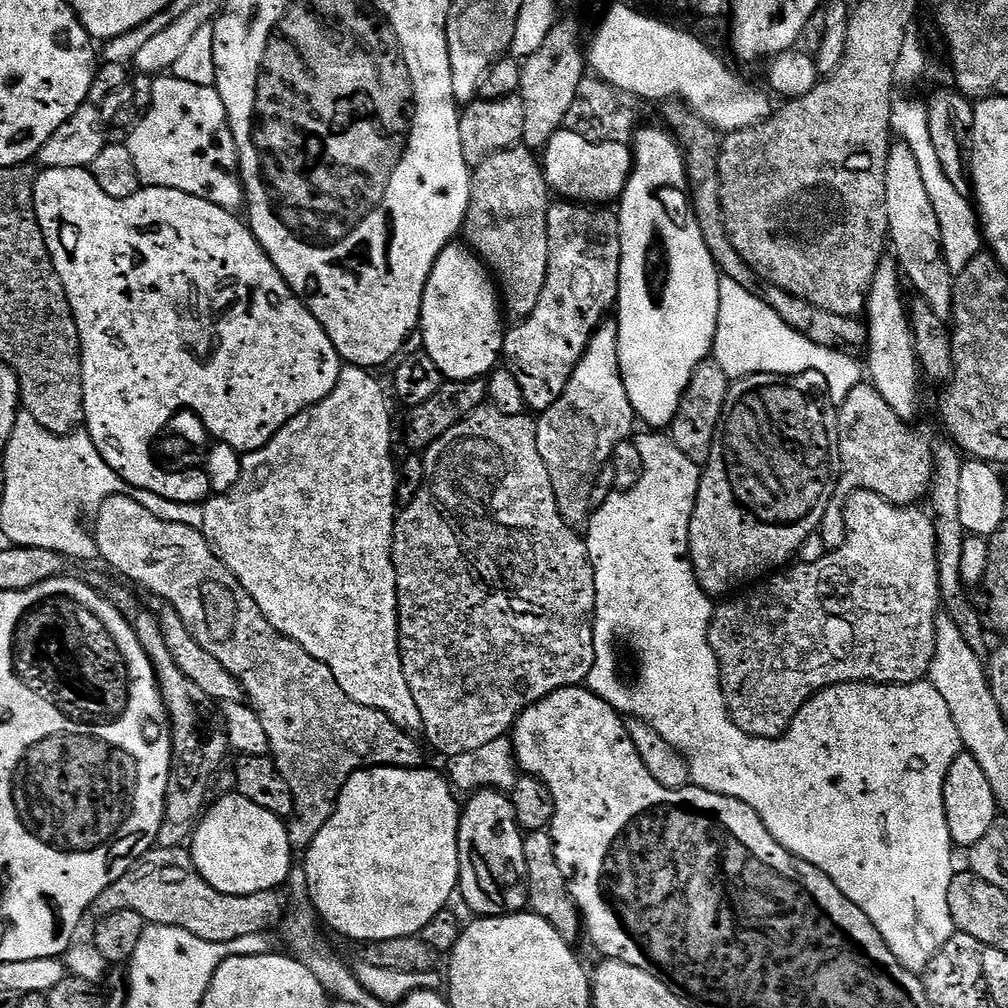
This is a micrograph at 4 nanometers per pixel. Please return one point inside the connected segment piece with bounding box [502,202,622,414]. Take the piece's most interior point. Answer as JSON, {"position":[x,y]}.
{"position":[584,249]}

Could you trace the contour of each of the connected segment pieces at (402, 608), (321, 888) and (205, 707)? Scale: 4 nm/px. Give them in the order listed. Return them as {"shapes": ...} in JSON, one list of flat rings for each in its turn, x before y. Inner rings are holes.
{"shapes":[[[491,406,475,408,458,426,446,430,438,442,434,442,422,453,424,462,424,484,416,496,407,501,408,509,401,511,396,518,394,534,392,535,392,561,396,571,396,589,398,590,398,618,400,619,400,657,402,670,406,674,406,682,410,686,410,694,414,694,414,703,418,706,418,714,422,714,423,731,428,732,428,740,436,752,441,752,444,758,467,754,472,750,489,745,494,739,502,739,511,733,518,718,530,706,534,706,542,698,554,694,563,688,574,688,583,685,594,666,594,626,596,625,596,591,594,590,594,566,590,562,588,545,585,537,577,529,571,528,558,514,558,502,554,498,554,486,550,482,550,470,546,470,546,462,542,462,542,454,538,454,538,438,536,437,536,420,531,415,511,416,502,414,502,410]],[[429,766,419,768,364,768,353,774,346,786,342,786,340,796,336,800,334,814,330,814,330,822,318,830,314,842,303,853,302,867,308,883,306,895,312,899,311,907,315,915,325,925,329,924,340,936,349,936,352,940,385,940,386,938,402,938,423,933,426,922,449,907,448,899,455,897,460,883,460,851,458,850,458,826,460,825,461,805,456,805,457,793,451,783,443,775,441,777]],[[140,611,138,618,132,621,132,629,138,634,138,642,142,642,142,650,146,650,146,654,152,659,152,665,156,671,156,681,168,711,168,722,172,725,172,769,166,786,162,826,158,830,156,842,162,848,182,848,191,841,192,835,196,833,196,825,206,811,206,805,209,803,208,787,211,786,216,771,223,766,224,759,230,756,228,732,224,728,224,717,217,701,202,694,201,687,195,682,190,682,190,678,186,678,186,674,182,674,182,670,178,670,178,664,174,662,174,658,171,657,170,650,166,646,166,638,162,634,162,626,155,611]]]}

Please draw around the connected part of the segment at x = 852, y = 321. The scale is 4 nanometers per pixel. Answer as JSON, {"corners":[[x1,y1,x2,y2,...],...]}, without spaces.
{"corners":[[668,102,663,105,664,120,673,136,676,137,684,152,684,165,688,171,688,190,692,197,692,208,696,212,698,222,702,226,702,238,706,238,706,250,710,250,710,258,714,258,716,269,726,280,738,282,738,286,750,290,754,298,766,302,786,326,798,330,814,342,825,344,827,348,841,350,863,349,868,342,868,325,863,319,854,316,839,316,830,314,830,310,822,310,768,280,763,280,750,265,734,250,734,242,730,242,730,234,726,230,726,218,722,210,722,178,720,177,720,146,721,133,710,127,698,113,693,112,683,102]]}

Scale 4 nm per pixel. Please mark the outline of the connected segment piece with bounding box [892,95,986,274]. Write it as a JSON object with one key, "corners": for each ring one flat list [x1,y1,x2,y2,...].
{"corners":[[897,95,892,101,892,130,899,143,910,146,910,154,914,154,918,162,918,170,922,174,922,182,926,186,926,194,930,194,930,203,934,206,934,214,938,214,938,230,942,230,940,249,944,255,946,266,952,273,966,270,970,262,985,247,984,233,980,227,980,218,973,201,968,196,958,194,954,190,954,182,946,178,942,165,938,162,938,153,934,151,934,141,930,139,930,122,928,109,923,103,911,100,908,96]]}

